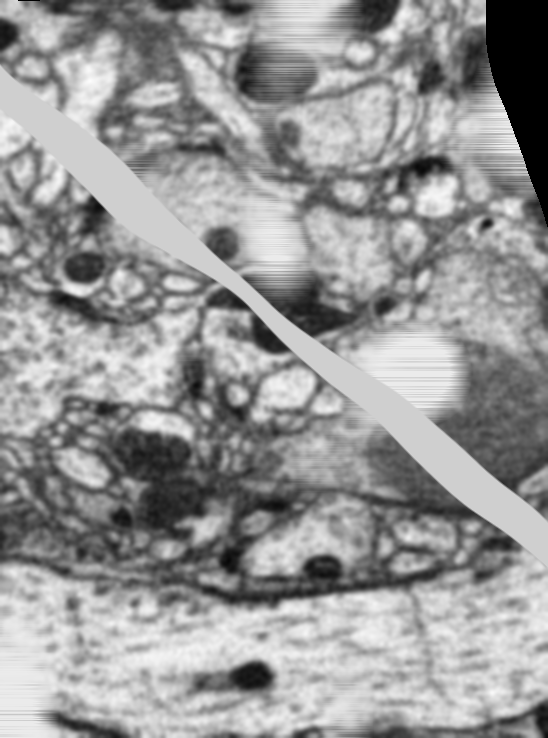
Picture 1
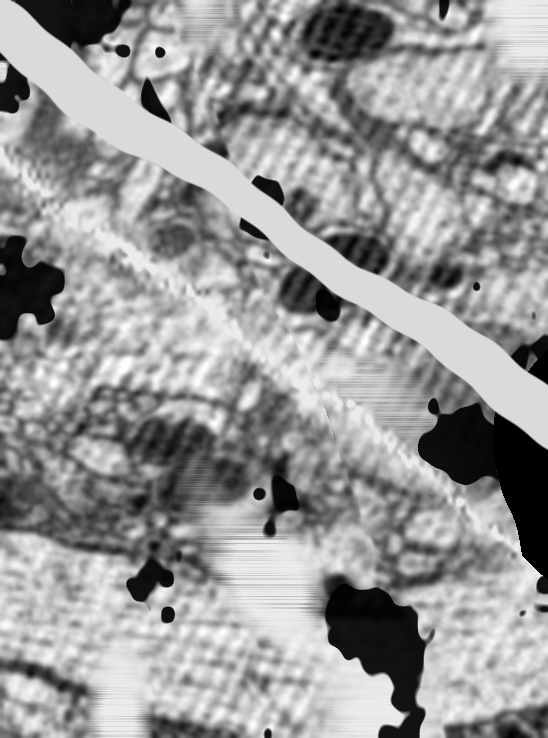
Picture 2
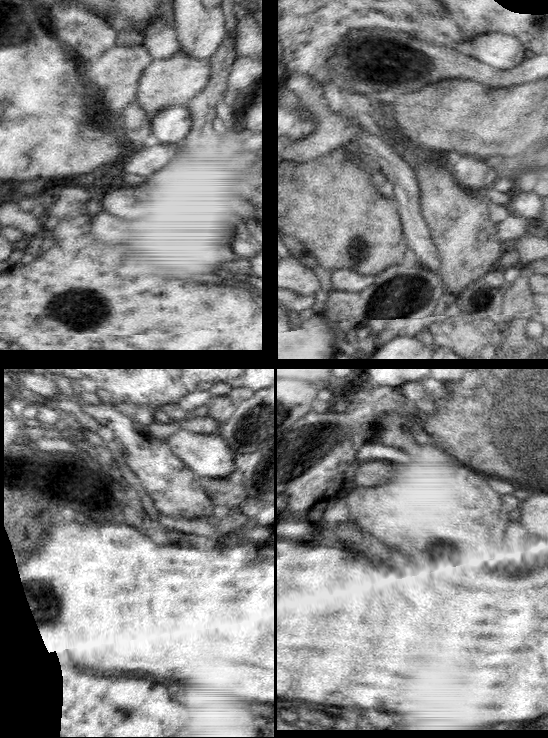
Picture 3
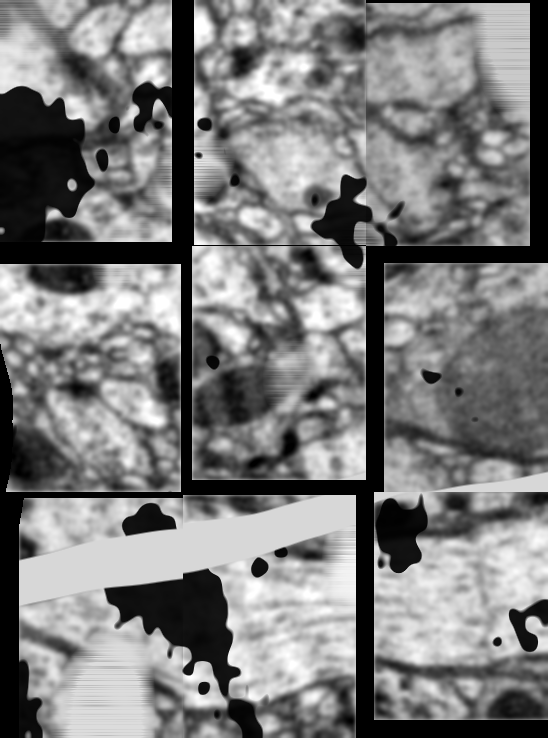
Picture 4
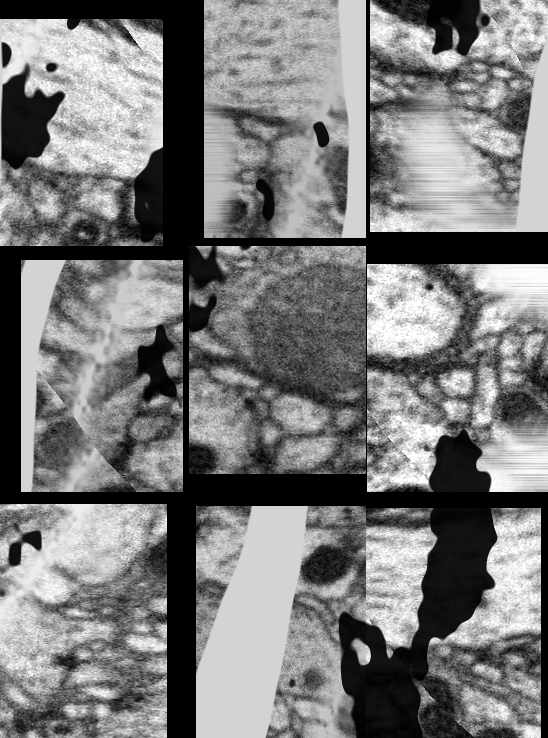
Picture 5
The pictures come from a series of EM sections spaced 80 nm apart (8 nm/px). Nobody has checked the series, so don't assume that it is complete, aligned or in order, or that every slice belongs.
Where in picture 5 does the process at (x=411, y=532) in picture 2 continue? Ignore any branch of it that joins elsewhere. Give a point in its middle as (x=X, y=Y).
(x=296, y=416)

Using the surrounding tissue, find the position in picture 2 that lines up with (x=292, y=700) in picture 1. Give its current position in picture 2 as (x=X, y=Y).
(x=286, y=717)

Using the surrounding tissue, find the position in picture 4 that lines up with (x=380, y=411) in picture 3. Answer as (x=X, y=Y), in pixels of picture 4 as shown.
(x=310, y=360)

